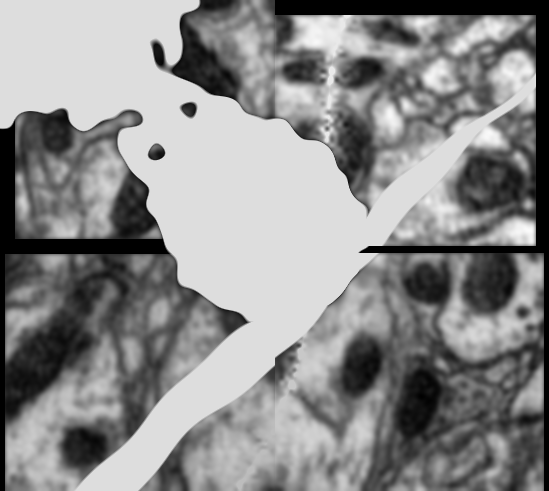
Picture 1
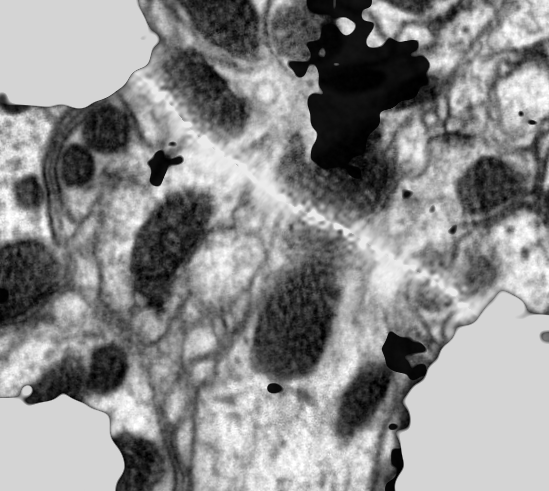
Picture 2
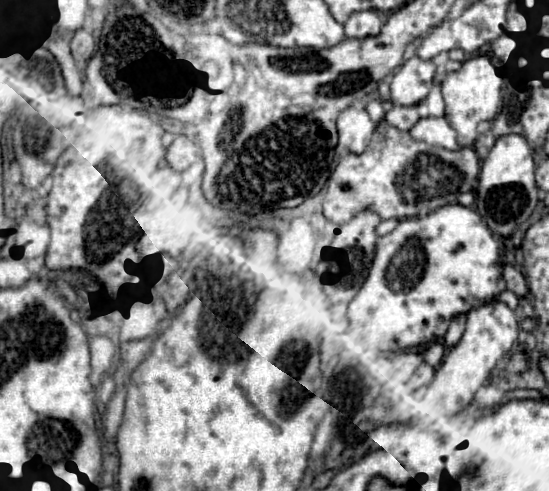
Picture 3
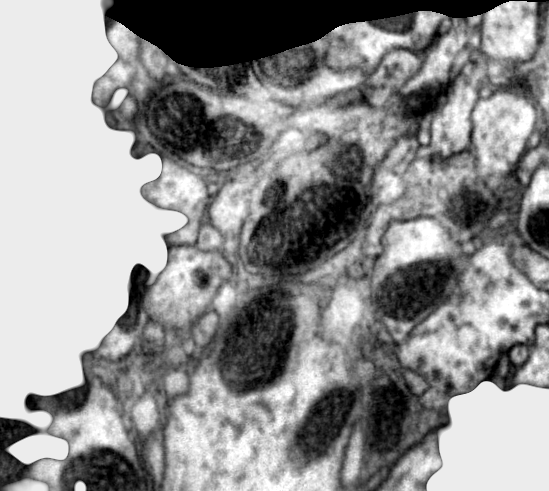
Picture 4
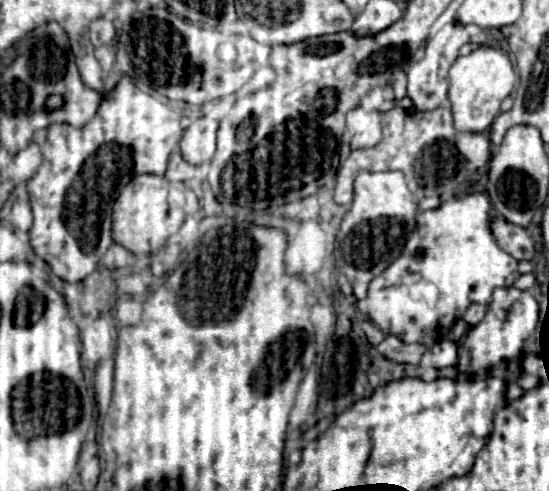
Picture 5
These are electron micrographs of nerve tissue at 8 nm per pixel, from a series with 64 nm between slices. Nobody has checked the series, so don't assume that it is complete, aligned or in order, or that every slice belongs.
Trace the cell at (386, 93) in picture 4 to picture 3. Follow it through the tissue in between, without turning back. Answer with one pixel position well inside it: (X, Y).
(362, 23)

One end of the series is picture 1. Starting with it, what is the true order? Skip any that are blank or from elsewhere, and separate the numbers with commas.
1, 3, 2, 5, 4

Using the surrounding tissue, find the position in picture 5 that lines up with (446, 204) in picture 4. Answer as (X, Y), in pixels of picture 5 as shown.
(416, 158)

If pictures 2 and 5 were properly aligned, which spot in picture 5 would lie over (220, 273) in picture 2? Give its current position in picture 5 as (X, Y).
(151, 214)

